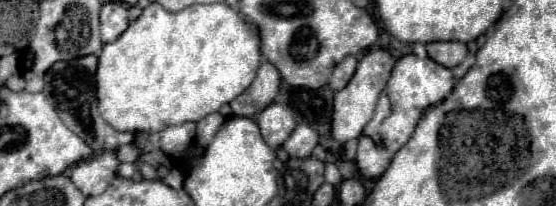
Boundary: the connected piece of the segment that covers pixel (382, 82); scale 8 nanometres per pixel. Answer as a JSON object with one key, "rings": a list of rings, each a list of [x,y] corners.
{"rings":[[[376,48],[370,50],[360,62],[358,68],[352,76],[352,80],[334,94],[334,116],[332,116],[332,136],[338,142],[348,142],[352,138],[358,138],[364,130],[364,126],[372,120],[374,116],[374,108],[378,102],[378,96],[382,94],[382,90],[386,88],[386,82],[390,78],[390,72],[394,68],[394,58],[388,50]]]}

